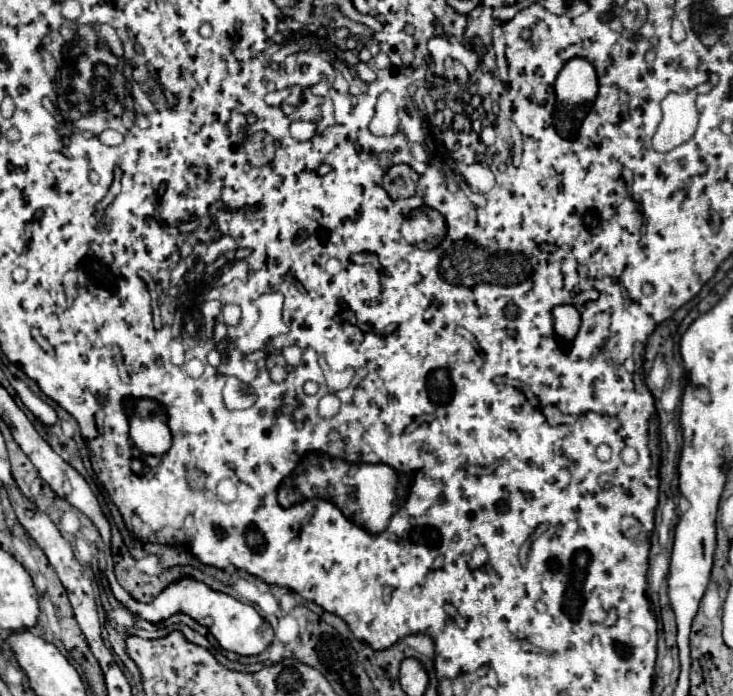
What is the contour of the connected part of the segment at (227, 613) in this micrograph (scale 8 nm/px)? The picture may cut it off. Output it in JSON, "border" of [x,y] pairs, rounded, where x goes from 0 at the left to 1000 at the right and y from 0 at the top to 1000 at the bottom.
{"border":[[[147,810],[145,816],[145,828],[147,828],[147,836],[150,836],[150,845],[153,845],[153,853],[156,859],[172,871],[180,882],[191,885],[194,891],[199,894],[207,894],[207,897],[216,897],[221,894],[224,888],[240,882],[240,879],[251,879],[256,882],[262,891],[270,891],[270,897],[281,899],[286,905],[286,911],[297,920],[297,925],[306,931],[306,934],[314,934],[314,937],[322,937],[327,943],[349,943],[355,937],[360,937],[368,925],[371,925],[371,917],[374,917],[374,908],[368,902],[368,897],[338,868],[330,868],[325,865],[322,859],[311,856],[311,853],[303,853],[303,851],[292,851],[286,848],[281,839],[276,836],[267,836],[267,833],[259,833],[259,830],[251,830],[240,839],[232,839],[218,856],[213,856],[210,865],[205,868],[188,868],[158,833],[156,822],[153,822],[153,810]]]}

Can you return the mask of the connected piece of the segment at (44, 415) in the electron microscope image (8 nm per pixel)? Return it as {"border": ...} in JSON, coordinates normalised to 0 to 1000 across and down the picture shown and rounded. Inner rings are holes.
{"border":[[[22,549],[22,555],[16,555],[16,557],[22,560],[22,566],[25,566],[27,575],[33,578],[33,583],[35,583],[60,612],[71,612],[71,609],[79,603],[74,586],[65,583],[57,572],[52,572],[33,549]]]}

